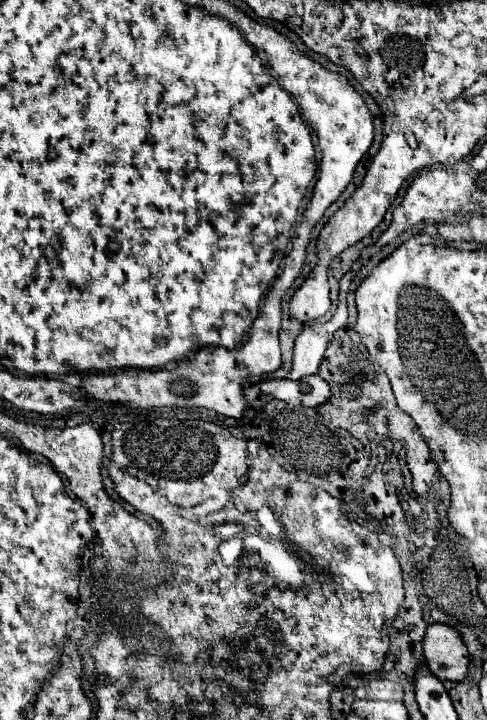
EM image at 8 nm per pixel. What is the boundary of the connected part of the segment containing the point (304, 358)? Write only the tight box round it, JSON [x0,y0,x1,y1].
[290,271,352,379]

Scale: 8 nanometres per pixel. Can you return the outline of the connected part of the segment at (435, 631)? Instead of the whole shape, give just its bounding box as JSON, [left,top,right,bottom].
[424,623,470,683]

